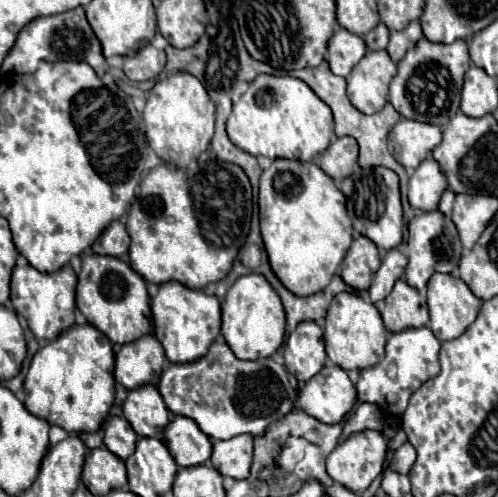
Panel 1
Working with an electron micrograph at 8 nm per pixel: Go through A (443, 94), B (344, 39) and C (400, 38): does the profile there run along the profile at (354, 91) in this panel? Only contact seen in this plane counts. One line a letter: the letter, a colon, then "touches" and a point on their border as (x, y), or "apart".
A: touches (390, 81)
B: touches (356, 63)
C: touches (389, 56)

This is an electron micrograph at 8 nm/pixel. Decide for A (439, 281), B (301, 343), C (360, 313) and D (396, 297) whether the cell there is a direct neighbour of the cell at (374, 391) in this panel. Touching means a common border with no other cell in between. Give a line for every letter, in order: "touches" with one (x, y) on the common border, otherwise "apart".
A: touches (433, 334)
B: apart
C: touches (382, 357)
D: touches (408, 328)

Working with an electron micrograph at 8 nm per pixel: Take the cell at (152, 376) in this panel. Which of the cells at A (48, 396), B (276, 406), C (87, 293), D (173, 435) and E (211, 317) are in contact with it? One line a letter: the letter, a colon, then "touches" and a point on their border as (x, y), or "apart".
A: touches (113, 367)
B: touches (161, 373)
C: touches (135, 339)
D: apart
E: touches (161, 346)

